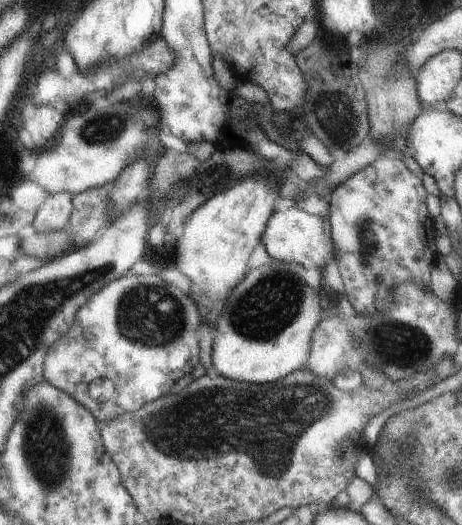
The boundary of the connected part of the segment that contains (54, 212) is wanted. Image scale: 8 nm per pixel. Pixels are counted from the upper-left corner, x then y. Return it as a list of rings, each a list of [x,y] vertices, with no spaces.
[[[66,191],[49,193],[34,214],[31,223],[34,232],[49,233],[62,229],[71,213],[71,197]]]

